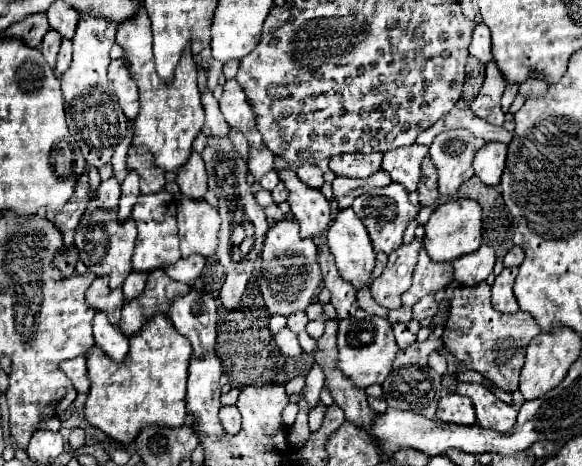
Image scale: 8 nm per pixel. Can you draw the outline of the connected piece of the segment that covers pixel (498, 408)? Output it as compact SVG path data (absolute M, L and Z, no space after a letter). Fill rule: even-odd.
M458 383L458 393L468 395L474 401L476 419L482 427L494 429L500 433L508 433L516 423L516 409L504 401L500 401L492 391L476 383Z

